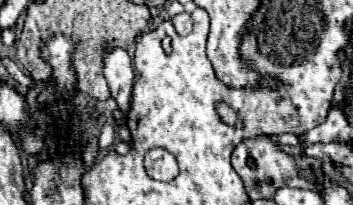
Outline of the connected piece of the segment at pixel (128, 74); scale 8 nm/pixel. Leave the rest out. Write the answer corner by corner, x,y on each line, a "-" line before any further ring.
103,50
103,74
107,78
111,96
117,100
117,106
123,108
123,112
127,112
131,106
131,88
135,76
127,50

